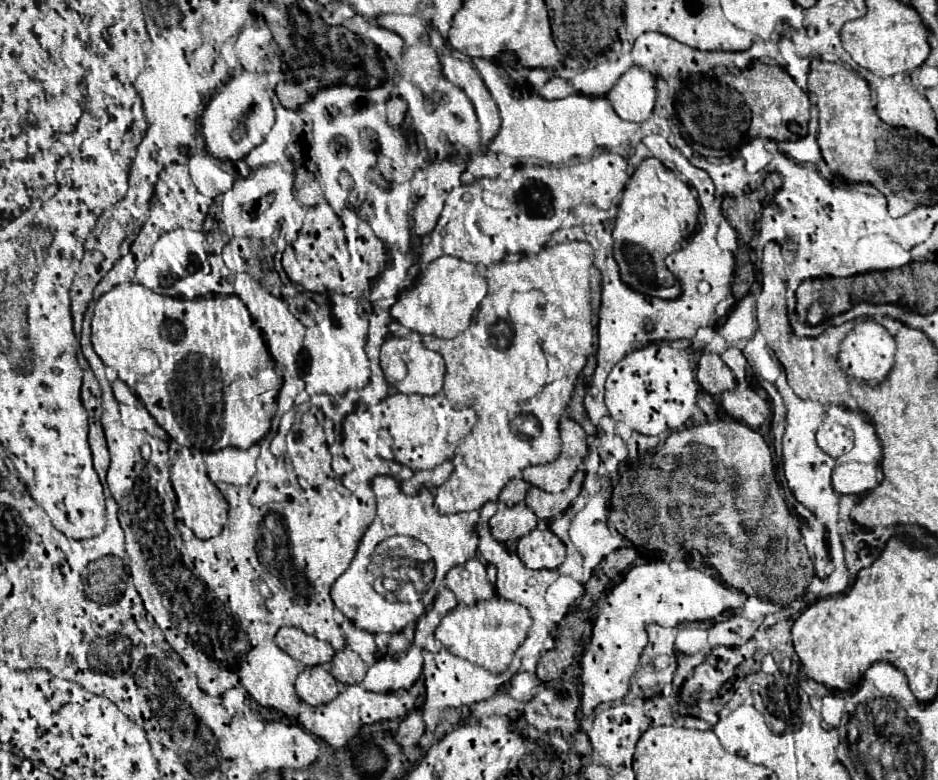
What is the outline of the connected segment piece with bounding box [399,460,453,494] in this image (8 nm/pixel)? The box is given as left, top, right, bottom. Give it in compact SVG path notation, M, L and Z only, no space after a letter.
M445 460L443 464L439 464L433 470L421 470L421 472L415 472L411 478L401 480L399 488L405 494L415 494L421 488L437 488L437 486L441 486L451 474L453 474L453 462Z

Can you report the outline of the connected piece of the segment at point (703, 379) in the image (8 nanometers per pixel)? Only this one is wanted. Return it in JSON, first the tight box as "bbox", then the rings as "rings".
{"bbox":[695,352,735,394],"rings":[[[715,352],[701,354],[695,378],[697,378],[699,386],[709,394],[721,394],[725,390],[735,388],[735,378],[733,378],[731,370],[723,364],[719,354],[715,354]]]}

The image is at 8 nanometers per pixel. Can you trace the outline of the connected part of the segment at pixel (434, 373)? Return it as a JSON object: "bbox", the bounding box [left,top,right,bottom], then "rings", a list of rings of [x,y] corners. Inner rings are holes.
{"bbox":[381,332,445,394],"rings":[[[411,332],[407,338],[389,338],[381,350],[381,366],[387,366],[387,358],[391,354],[401,354],[407,362],[409,374],[403,382],[397,382],[397,390],[401,394],[441,394],[443,392],[443,378],[445,378],[445,364],[439,352],[427,350],[421,344],[421,336]]]}

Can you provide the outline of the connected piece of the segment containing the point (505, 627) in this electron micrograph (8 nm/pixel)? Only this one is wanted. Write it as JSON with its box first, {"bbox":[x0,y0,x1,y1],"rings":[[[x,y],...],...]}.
{"bbox":[435,598,531,674],"rings":[[[495,598],[495,600],[475,602],[469,606],[459,604],[457,608],[445,614],[443,622],[435,630],[435,636],[453,654],[467,658],[493,674],[499,674],[507,670],[515,660],[517,648],[521,646],[529,628],[531,628],[531,616],[525,606],[503,598]]]}

